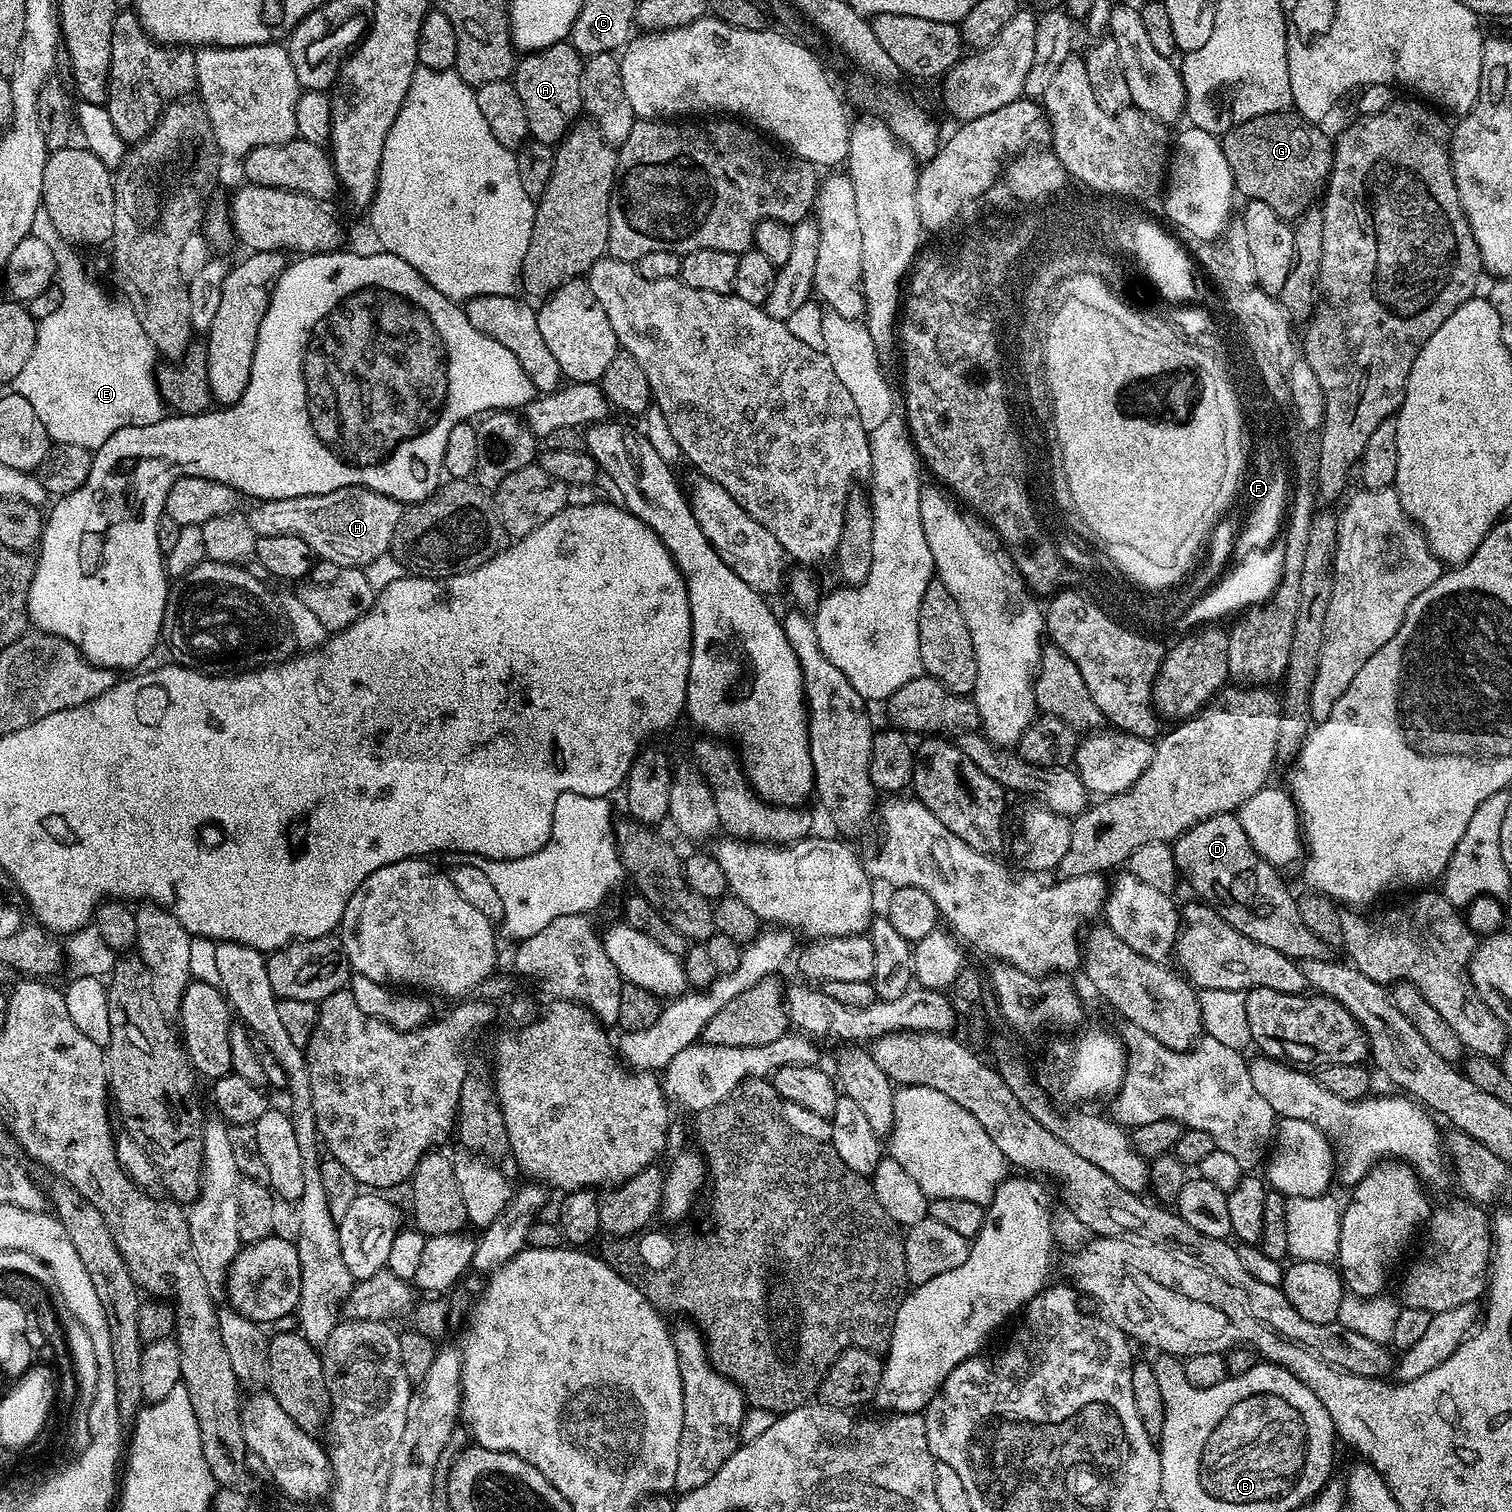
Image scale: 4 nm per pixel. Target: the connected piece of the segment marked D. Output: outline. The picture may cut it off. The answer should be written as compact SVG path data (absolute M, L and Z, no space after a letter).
M1223 812L1198 822L1174 841L1172 853L1179 875L1188 876L1193 890L1200 895L1197 897L1213 908L1230 926L1234 926L1238 934L1246 934L1246 938L1262 942L1262 946L1270 946L1270 950L1278 950L1278 954L1286 954L1297 962L1322 960L1329 955L1329 945L1314 938L1311 930L1306 930L1306 922L1302 922L1302 914L1298 914L1297 897L1288 893L1280 877L1283 875L1274 865L1261 858L1254 850L1250 838L1246 838L1246 830L1242 830L1239 815Z

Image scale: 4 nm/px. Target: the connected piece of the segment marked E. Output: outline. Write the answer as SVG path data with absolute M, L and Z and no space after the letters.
M67 242L52 244L62 302L58 302L58 310L54 310L50 318L39 321L36 345L26 366L16 375L14 388L34 406L34 414L38 414L42 426L46 426L49 441L95 450L110 438L110 434L126 426L150 426L150 422L163 420L166 405L156 387L158 353L150 338L146 338L142 322L138 322L127 302L120 298L111 300L92 281L76 252L79 251Z

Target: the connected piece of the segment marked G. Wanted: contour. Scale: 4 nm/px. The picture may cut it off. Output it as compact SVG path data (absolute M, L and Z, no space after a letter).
M1275 112L1274 114L1262 114L1258 118L1241 120L1231 125L1233 128L1222 136L1226 162L1230 162L1230 174L1237 193L1244 195L1245 201L1261 200L1274 210L1274 214L1283 216L1285 220L1292 222L1299 217L1305 208L1313 203L1312 200L1321 195L1325 187L1328 172L1332 168L1333 141L1323 132L1323 127L1309 124L1301 116Z

